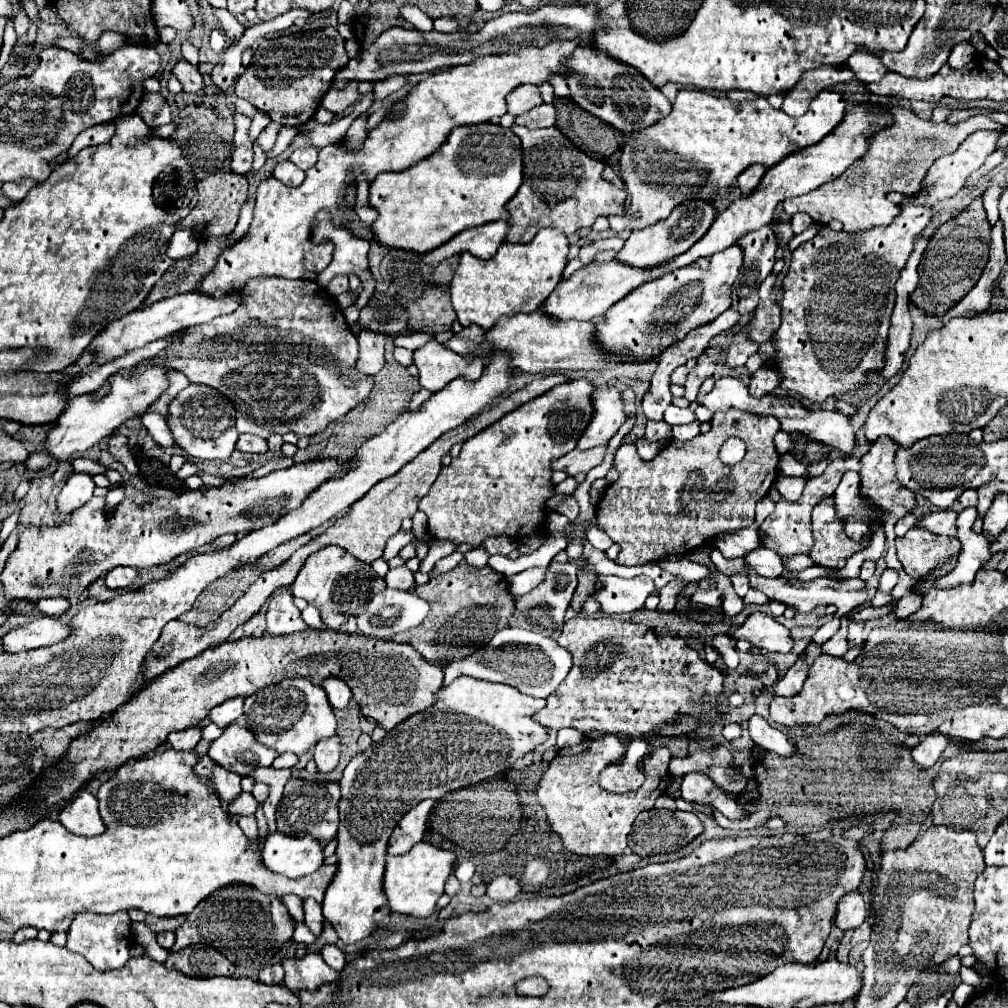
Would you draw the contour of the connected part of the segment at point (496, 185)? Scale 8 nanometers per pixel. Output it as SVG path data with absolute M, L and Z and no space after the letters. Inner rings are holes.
M479 123L467 127L455 127L447 137L443 149L413 165L403 173L381 173L369 185L369 205L379 211L379 219L373 223L373 235L385 247L407 249L415 253L427 253L453 239L463 229L471 229L495 219L507 219L507 201L517 193L523 183L523 147L511 129L495 123Z

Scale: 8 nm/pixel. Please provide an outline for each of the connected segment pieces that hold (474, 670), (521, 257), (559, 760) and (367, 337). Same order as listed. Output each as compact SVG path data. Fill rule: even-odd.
M505 627L493 635L493 639L479 647L475 653L471 653L465 659L455 659L447 661L443 665L443 687L447 687L453 679L467 675L475 679L485 679L485 681L495 681L495 683L505 683L515 689L519 689L525 695L535 695L535 697L549 697L557 685L565 679L565 675L571 669L571 653L563 649L555 639L545 637L537 631L527 631L519 627Z
M541 229L531 243L503 243L491 259L473 257L469 251L459 255L459 265L451 281L451 301L463 327L477 323L485 331L501 317L531 313L549 297L561 281L567 263L567 237L555 229Z
M605 735L593 741L583 739L575 747L559 749L557 757L549 763L547 771L543 773L537 797L547 811L551 829L563 839L567 851L577 855L605 855L605 857L621 855L627 847L627 835L631 831L635 817L641 811L653 809L655 801L665 793L665 787L669 783L667 761L671 759L671 753L665 745L651 749L651 753L643 760L645 781L636 791L613 793L605 791L599 785L601 771L607 765L621 761L625 749L627 745L615 735Z
M361 329L355 337L359 343L359 357L357 357L355 369L367 375L375 375L385 363L383 347L385 347L387 337L379 333L371 333L369 329Z

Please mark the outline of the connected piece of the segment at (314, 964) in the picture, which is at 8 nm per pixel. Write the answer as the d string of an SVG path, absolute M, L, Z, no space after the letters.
M307 953L305 957L285 957L281 961L285 969L285 985L293 989L317 989L323 983L339 979L339 973L331 969L319 953Z

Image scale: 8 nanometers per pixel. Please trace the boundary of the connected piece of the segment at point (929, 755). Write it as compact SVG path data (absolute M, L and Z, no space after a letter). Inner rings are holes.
M939 731L929 733L929 735L925 735L925 737L921 739L921 743L911 751L911 757L915 759L915 763L917 763L919 767L933 767L933 765L939 761L939 757L941 757L941 753L945 751L945 747L949 745L949 741L951 741L949 735L943 735L943 733L939 733Z

